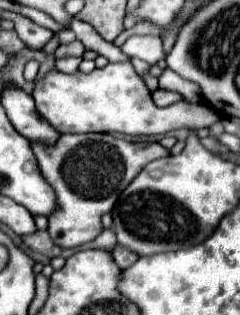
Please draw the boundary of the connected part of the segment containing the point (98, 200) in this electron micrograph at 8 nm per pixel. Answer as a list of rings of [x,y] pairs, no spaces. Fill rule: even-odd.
[[[62,134],[54,146],[32,144],[40,172],[56,190],[58,210],[48,216],[48,234],[60,248],[92,242],[102,232],[102,214],[110,212],[120,192],[152,160],[170,152],[158,142],[124,142],[112,134]]]

